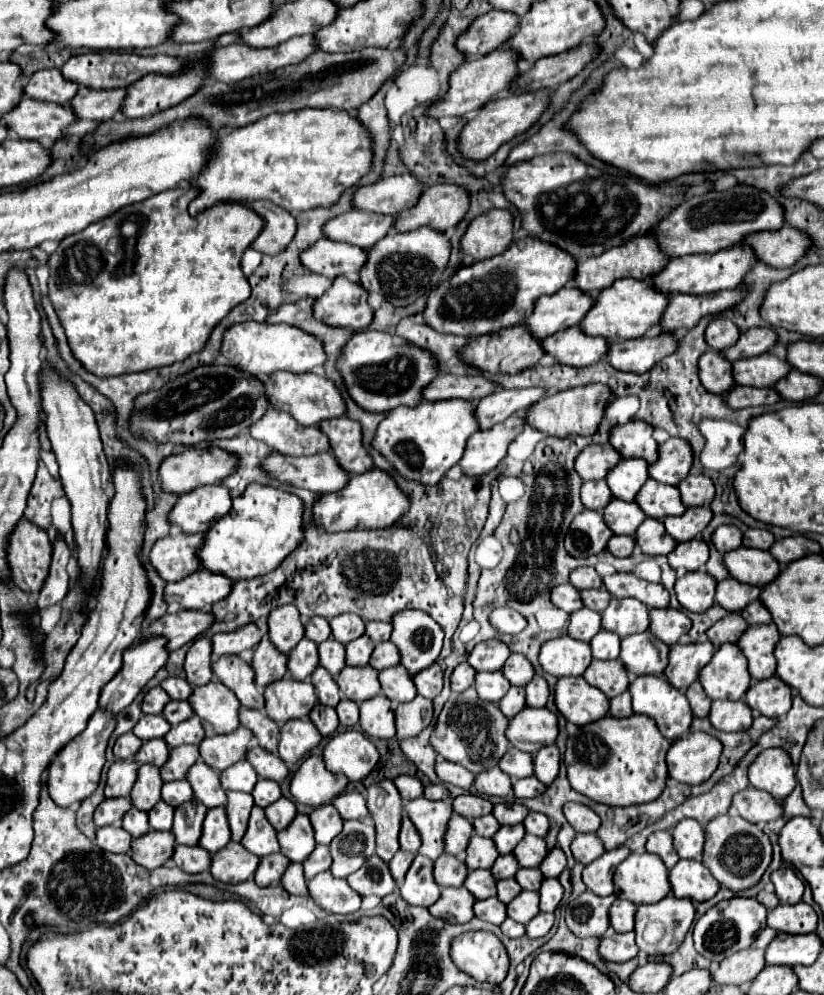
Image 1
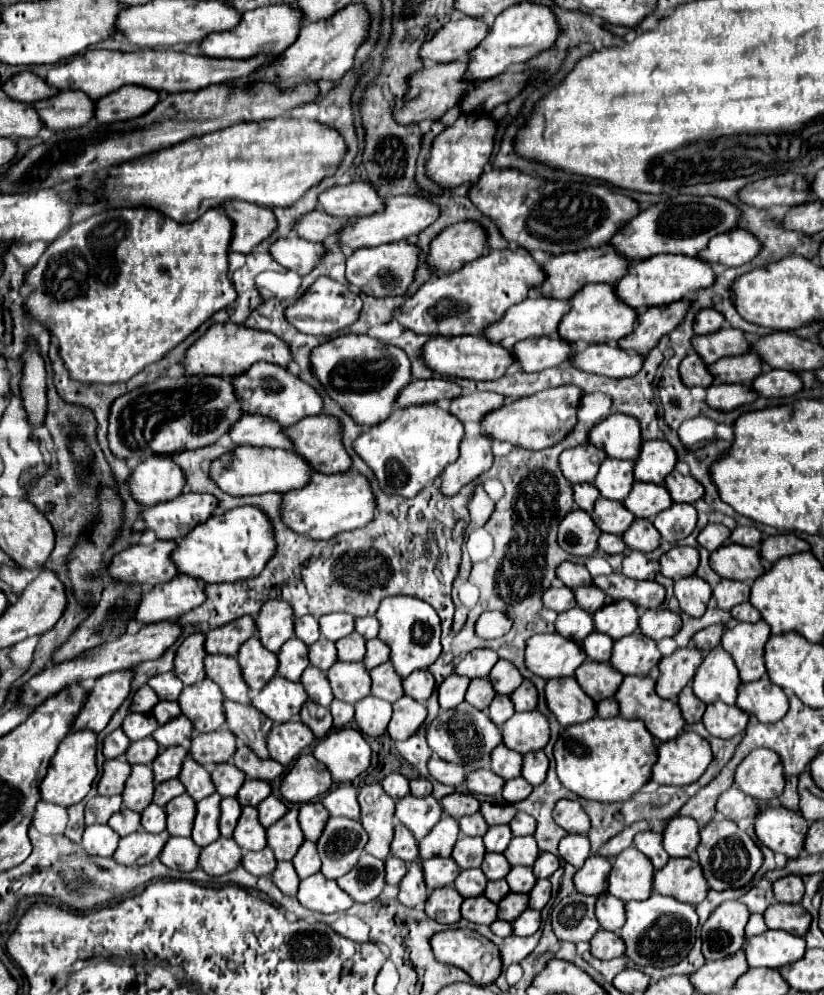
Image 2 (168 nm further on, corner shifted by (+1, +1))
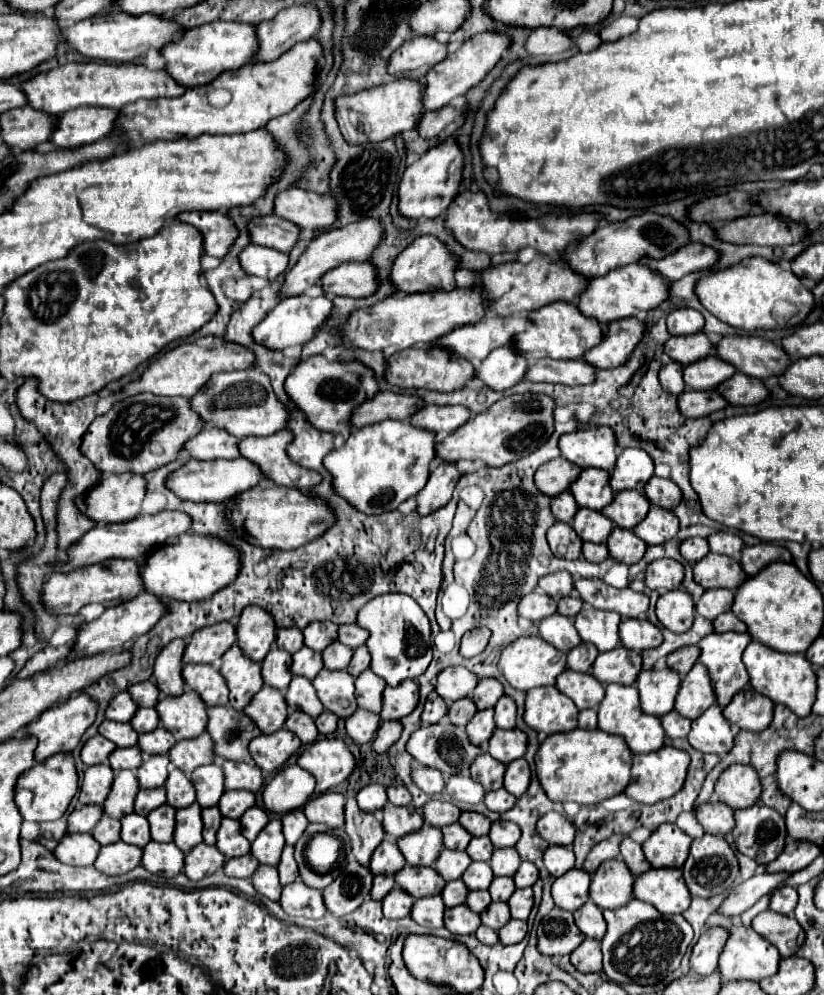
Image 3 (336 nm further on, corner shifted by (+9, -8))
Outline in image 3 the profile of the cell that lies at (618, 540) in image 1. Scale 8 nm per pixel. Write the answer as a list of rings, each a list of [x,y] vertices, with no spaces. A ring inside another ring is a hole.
[[[583,543],[583,557],[591,563],[601,563],[609,557],[609,551],[605,545],[593,545],[593,543]]]

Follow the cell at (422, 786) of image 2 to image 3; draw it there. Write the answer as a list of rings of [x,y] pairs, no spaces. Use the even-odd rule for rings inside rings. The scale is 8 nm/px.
[[[389,787],[387,797],[389,797],[389,803],[393,805],[409,805],[413,799],[405,787]]]

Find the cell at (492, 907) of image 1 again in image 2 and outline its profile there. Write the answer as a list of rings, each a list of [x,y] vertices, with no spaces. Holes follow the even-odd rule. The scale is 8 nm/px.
[[[485,896],[477,898],[465,898],[461,904],[461,916],[475,924],[491,924],[497,920],[497,906],[495,902],[489,902]]]

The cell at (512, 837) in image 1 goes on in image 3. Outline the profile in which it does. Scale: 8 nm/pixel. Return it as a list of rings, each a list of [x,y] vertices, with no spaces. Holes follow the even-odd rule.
[[[473,837],[467,851],[469,851],[469,857],[473,861],[489,861],[491,855],[493,855],[493,843],[489,843],[489,837]]]

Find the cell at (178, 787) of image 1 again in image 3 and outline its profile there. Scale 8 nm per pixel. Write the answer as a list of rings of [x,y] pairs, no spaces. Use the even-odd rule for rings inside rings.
[[[165,787],[139,789],[137,799],[135,799],[135,813],[147,817],[153,809],[161,807],[163,803],[167,803],[167,799],[165,799]]]

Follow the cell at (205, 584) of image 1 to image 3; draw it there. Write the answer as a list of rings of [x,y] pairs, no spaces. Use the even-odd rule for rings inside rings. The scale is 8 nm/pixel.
[[[141,593],[131,601],[105,609],[105,613],[99,619],[91,623],[83,623],[77,629],[75,651],[83,651],[85,655],[95,655],[95,653],[105,653],[105,651],[115,651],[117,647],[129,647],[129,643],[133,643],[137,635],[145,635],[145,631],[149,631],[149,627],[153,627],[153,623],[157,623],[161,615],[165,615],[165,603],[161,603],[155,595]]]

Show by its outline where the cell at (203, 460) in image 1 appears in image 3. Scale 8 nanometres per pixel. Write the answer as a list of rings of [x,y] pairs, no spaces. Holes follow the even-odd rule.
[[[105,473],[83,503],[77,499],[77,505],[97,523],[125,523],[141,513],[145,493],[143,475]]]

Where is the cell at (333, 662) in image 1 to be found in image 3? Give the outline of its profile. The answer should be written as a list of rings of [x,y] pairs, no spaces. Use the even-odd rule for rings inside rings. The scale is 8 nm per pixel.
[[[303,647],[293,655],[293,665],[291,665],[291,673],[293,675],[303,675],[307,679],[313,679],[313,675],[317,675],[317,671],[323,669],[323,659],[321,653]]]

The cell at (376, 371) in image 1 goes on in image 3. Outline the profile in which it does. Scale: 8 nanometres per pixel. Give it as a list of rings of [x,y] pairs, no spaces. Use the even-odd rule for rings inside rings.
[[[313,355],[305,361],[299,361],[293,373],[285,381],[285,391],[297,403],[299,409],[305,411],[311,425],[321,431],[329,431],[335,435],[343,435],[349,439],[349,415],[353,411],[373,399],[379,393],[379,385],[371,367],[363,365],[361,361],[327,361],[323,355]]]

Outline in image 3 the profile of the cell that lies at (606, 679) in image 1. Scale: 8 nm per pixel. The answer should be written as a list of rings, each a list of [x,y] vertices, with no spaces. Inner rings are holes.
[[[571,669],[563,671],[557,677],[555,687],[561,693],[565,693],[569,699],[573,699],[573,703],[579,709],[587,709],[587,707],[597,709],[601,699],[605,697],[605,687],[601,683],[597,683],[597,679],[593,679],[593,675],[589,675],[589,673],[575,673]]]

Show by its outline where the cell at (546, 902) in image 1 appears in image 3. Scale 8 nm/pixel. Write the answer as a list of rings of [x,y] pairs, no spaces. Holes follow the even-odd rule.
[[[517,889],[513,893],[513,897],[509,899],[509,907],[511,907],[511,917],[513,919],[527,919],[533,907],[533,889]]]

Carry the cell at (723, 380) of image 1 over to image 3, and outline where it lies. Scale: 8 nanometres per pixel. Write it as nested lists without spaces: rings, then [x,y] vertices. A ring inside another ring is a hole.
[[[669,361],[659,371],[659,381],[661,381],[663,389],[669,391],[671,395],[681,395],[681,391],[685,391],[685,383],[681,379],[681,371],[683,371],[683,365],[677,363],[677,361]]]

